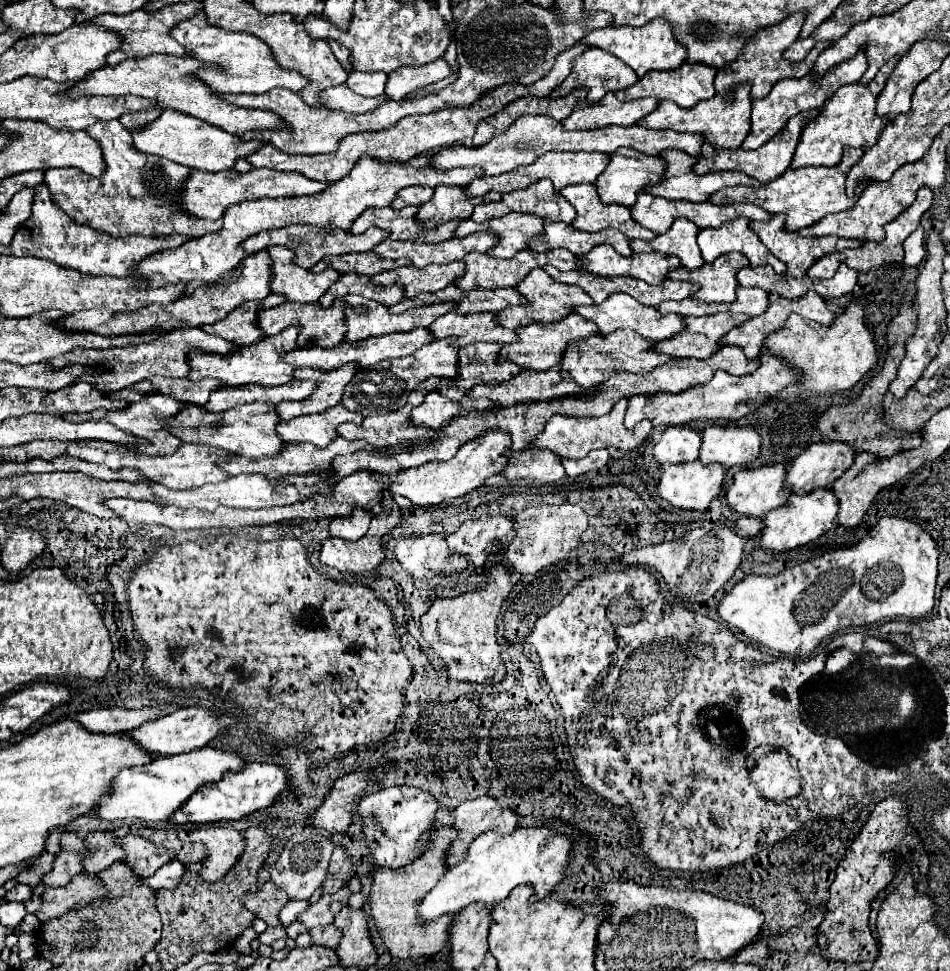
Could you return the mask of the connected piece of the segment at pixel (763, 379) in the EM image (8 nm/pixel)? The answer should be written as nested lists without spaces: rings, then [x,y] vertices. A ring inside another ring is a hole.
[[[767,352],[765,356],[761,356],[761,364],[759,364],[757,372],[753,372],[749,376],[733,376],[729,372],[719,370],[709,384],[689,388],[687,392],[679,392],[679,394],[659,392],[651,398],[633,396],[633,398],[629,398],[623,424],[625,424],[625,428],[635,428],[645,418],[653,426],[685,426],[693,420],[733,422],[733,420],[739,420],[741,416],[745,416],[747,412],[751,412],[765,398],[771,398],[771,396],[779,394],[785,386],[789,386],[797,378],[799,376],[793,374],[793,370],[789,370],[789,366],[783,360],[777,360],[771,352]],[[745,402],[751,402],[751,404],[745,404]]]

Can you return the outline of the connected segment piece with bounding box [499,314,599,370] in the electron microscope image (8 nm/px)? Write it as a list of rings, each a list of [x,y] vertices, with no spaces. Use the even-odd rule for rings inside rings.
[[[569,314],[565,316],[559,324],[529,324],[523,328],[517,328],[519,340],[515,344],[503,344],[499,358],[509,358],[511,362],[519,364],[519,368],[533,368],[533,370],[547,370],[557,366],[563,360],[563,354],[571,342],[587,340],[591,336],[599,336],[599,330],[595,324],[585,320],[579,314]]]

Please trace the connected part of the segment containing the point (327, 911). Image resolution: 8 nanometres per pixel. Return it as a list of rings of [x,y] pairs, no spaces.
[[[341,888],[335,894],[323,894],[315,904],[309,904],[301,914],[297,914],[297,920],[311,930],[313,926],[325,926],[333,924],[335,914],[347,904],[347,898],[351,896],[349,888]]]

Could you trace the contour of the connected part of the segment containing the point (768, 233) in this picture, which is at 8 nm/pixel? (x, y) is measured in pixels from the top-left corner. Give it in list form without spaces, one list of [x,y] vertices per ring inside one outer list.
[[[773,216],[769,222],[751,222],[751,230],[759,236],[759,240],[769,248],[771,254],[775,254],[783,264],[787,264],[787,272],[785,276],[791,278],[801,278],[807,274],[807,268],[819,260],[821,256],[825,256],[827,252],[835,252],[835,250],[843,250],[843,248],[859,248],[861,244],[865,244],[863,240],[847,240],[847,238],[839,238],[839,236],[799,236],[797,232],[787,232],[783,228],[783,216]]]

